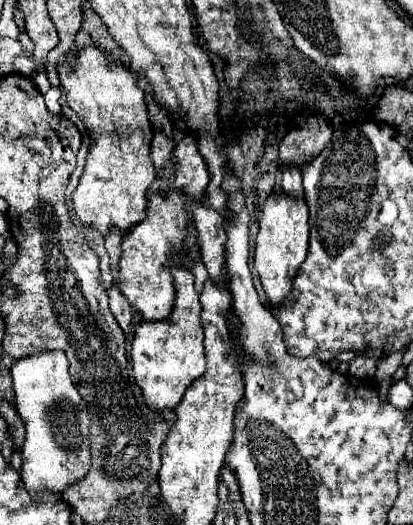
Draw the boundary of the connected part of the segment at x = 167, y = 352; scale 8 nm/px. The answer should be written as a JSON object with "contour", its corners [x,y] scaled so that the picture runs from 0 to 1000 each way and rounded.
{"contour":[[[446,507],[416,510],[426,541],[426,575],[416,598],[390,611],[344,611],[324,629],[320,701],[324,728],[368,785],[421,781],[450,739],[494,712],[494,636],[484,621],[484,571],[470,552],[470,526]]]}

